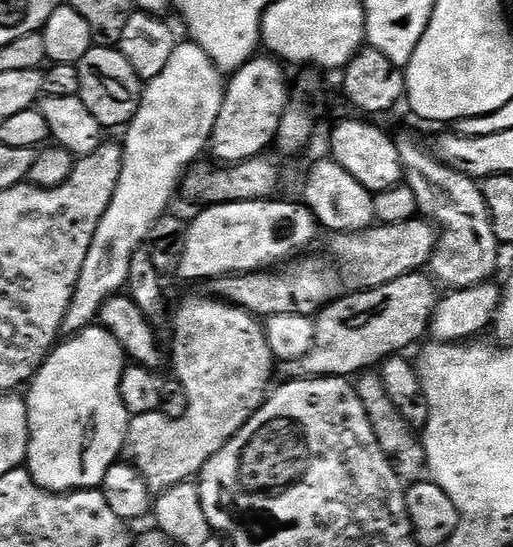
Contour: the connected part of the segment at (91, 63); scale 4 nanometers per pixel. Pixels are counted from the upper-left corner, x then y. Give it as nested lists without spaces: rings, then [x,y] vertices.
[[[92,46],[89,54],[85,54],[78,65],[81,74],[78,98],[85,102],[85,106],[89,106],[89,114],[93,114],[93,118],[97,118],[97,122],[105,130],[122,129],[130,124],[139,109],[145,82],[137,74],[137,70],[129,66],[125,54],[121,54],[115,46]]]

